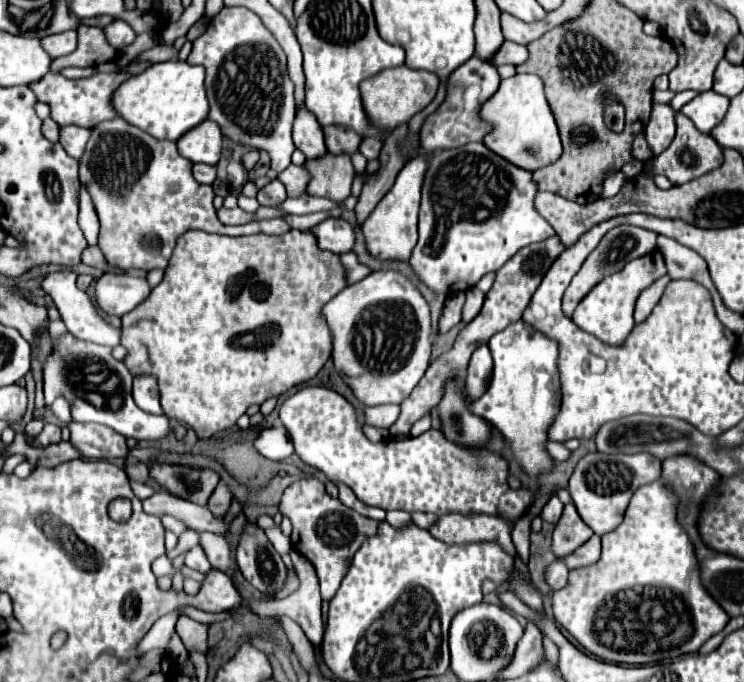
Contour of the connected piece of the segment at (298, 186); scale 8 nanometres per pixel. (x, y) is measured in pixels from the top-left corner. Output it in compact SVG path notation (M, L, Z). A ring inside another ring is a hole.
M289 164L289 166L279 174L279 180L285 184L285 188L287 188L287 196L289 196L289 198L293 198L293 196L301 196L301 194L307 194L309 174L305 172L303 166Z

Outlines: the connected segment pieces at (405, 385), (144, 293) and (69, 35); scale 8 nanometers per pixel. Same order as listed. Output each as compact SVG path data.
M371 272L361 282L341 290L321 312L331 330L333 366L355 398L367 406L401 404L423 378L431 356L429 306L419 290L399 272Z
M103 274L95 284L97 306L111 316L123 316L139 306L151 294L151 286L143 276Z
M69 30L69 32L61 32L61 34L53 34L53 36L45 36L41 40L43 50L51 56L51 58L59 58L59 56L67 56L77 48L77 32Z

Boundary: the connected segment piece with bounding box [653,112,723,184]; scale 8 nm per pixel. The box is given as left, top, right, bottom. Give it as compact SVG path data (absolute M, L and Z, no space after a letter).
M681 112L675 114L675 124L677 124L675 140L671 142L671 146L665 152L661 152L659 156L653 158L653 174L667 176L671 180L671 184L685 184L723 164L723 148L715 142L713 136L699 132L695 128L695 124L689 118L685 118L685 114L681 114Z

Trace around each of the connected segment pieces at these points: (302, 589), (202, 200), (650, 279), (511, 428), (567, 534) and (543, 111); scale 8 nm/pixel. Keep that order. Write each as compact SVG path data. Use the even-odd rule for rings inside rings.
M291 550L291 560L295 567L300 586L297 592L285 600L257 600L251 608L261 616L291 616L307 634L313 644L321 644L323 622L321 622L321 594L319 581L313 565L297 550Z
M113 118L109 122L101 122L101 126L93 126L91 128L91 138L87 142L87 148L85 148L85 154L79 158L79 180L81 184L87 188L91 200L93 200L93 206L95 206L95 212L99 216L99 224L101 224L101 230L99 230L99 248L103 252L103 256L107 258L107 262L111 266L119 266L119 268L141 268L141 270L153 270L153 268L167 268L167 262L171 258L171 252L175 248L175 242L181 234L185 234L187 230L205 230L205 232L215 232L215 234L225 234L225 236L247 236L247 234L285 234L291 230L291 226L277 218L277 220L261 220L261 222L249 222L247 224L241 225L242 228L235 228L235 226L225 226L219 222L217 218L217 212L213 208L213 188L211 186L205 186L205 184L199 184L193 174L191 174L191 162L185 160L179 152L177 152L177 146L175 142L169 142L169 140L157 140L149 134L145 134L143 130L127 124L123 118Z
M653 250L653 252L649 252L649 254L641 256L641 258L631 260L631 262L625 264L625 268L619 270L617 274L611 274L611 276L607 276L605 280L601 280L601 282L579 302L579 306L577 306L577 310L575 310L575 314L573 314L573 322L575 322L581 330L585 330L585 332L597 336L599 340L603 340L603 342L607 342L607 344L613 344L613 346L621 344L621 342L629 336L629 332L633 330L633 326L635 326L635 322L633 322L633 306L635 306L637 296L639 296L649 284L653 284L657 278L661 278L661 276L665 276L665 274L667 274L667 270L665 270L665 260L663 260L663 254L661 254L659 250Z
M523 320L507 326L489 340L493 356L493 380L487 392L469 406L473 414L485 418L511 442L517 462L529 476L537 476L553 466L553 458L545 450L545 430L553 422L561 406L557 342L549 340Z
M573 502L565 506L563 516L559 518L555 530L553 530L553 544L551 552L555 558L565 558L565 554L571 554L577 550L583 542L587 542L593 536L593 530L581 520L577 514Z
M515 74L513 78L503 80L497 94L493 94L493 98L481 106L481 118L493 124L493 130L485 134L483 144L507 162L513 162L513 166L535 172L541 166L557 162L561 156L557 124L545 98L543 82L535 74Z

